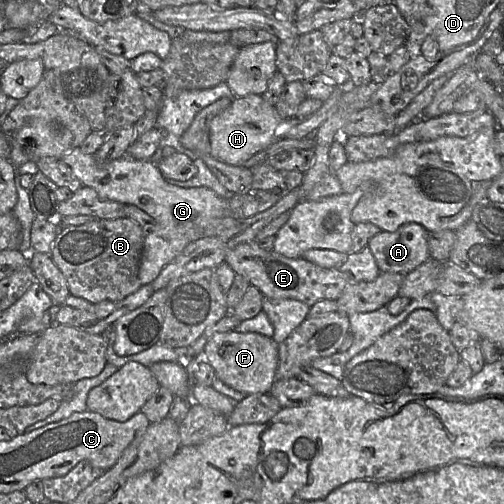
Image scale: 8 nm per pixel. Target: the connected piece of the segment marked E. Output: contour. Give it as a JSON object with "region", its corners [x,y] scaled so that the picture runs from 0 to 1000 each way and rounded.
{"region":[[[508,474],[450,496],[446,520],[470,546],[490,554],[496,567],[514,573],[530,595],[583,593],[617,609],[637,595],[669,595],[690,562],[688,550],[671,532],[641,532],[601,512],[571,512],[542,496],[524,496]]]}

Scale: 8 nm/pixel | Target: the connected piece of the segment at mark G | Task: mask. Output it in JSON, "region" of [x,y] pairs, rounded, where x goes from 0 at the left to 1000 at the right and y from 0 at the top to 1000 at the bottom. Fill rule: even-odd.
{"region":[[[159,292],[127,306],[121,317],[135,327],[163,369],[185,373],[196,389],[244,407],[268,407],[308,437],[308,450],[292,460],[280,506],[274,550],[280,565],[302,562],[321,534],[337,522],[379,480],[405,470],[411,437],[456,431],[454,387],[448,393],[433,389],[409,371],[359,373],[327,361],[310,325],[296,319],[276,319],[248,308],[208,325],[194,325],[187,308],[167,304]]]}

